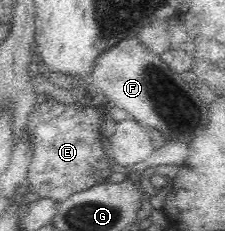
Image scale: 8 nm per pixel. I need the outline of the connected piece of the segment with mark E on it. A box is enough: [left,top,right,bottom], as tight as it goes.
[24,99,113,200]

